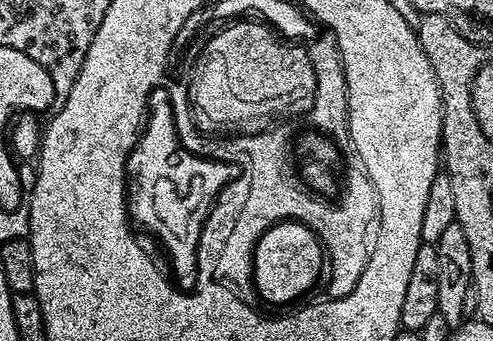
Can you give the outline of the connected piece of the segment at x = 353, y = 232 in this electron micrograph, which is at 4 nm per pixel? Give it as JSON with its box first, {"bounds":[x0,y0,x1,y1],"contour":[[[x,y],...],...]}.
{"bounds":[196,132,378,301],"contour":[[[275,132],[262,138],[249,138],[248,140],[235,140],[226,145],[226,156],[233,165],[240,164],[238,175],[221,190],[212,205],[208,216],[203,221],[204,228],[200,232],[200,241],[196,247],[196,270],[201,281],[212,279],[211,283],[216,286],[229,288],[238,298],[251,301],[254,296],[254,281],[252,278],[252,255],[256,249],[256,243],[267,228],[279,224],[282,220],[298,220],[301,224],[308,225],[321,240],[324,241],[328,253],[330,265],[330,279],[326,285],[326,292],[331,299],[337,300],[354,286],[358,286],[358,278],[362,278],[362,270],[366,270],[368,253],[370,251],[370,229],[378,216],[376,206],[376,191],[370,182],[370,178],[363,170],[355,170],[348,176],[348,185],[343,185],[342,195],[339,197],[340,204],[332,204],[331,199],[317,194],[304,183],[298,175],[297,169],[292,168],[292,160],[288,157],[290,142],[286,134]]]}

